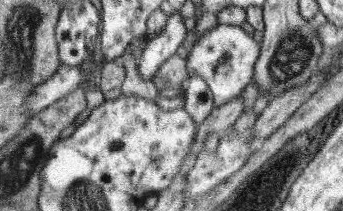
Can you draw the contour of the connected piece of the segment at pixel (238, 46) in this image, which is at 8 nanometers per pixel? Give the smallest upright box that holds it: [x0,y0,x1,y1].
[182,24,261,107]

